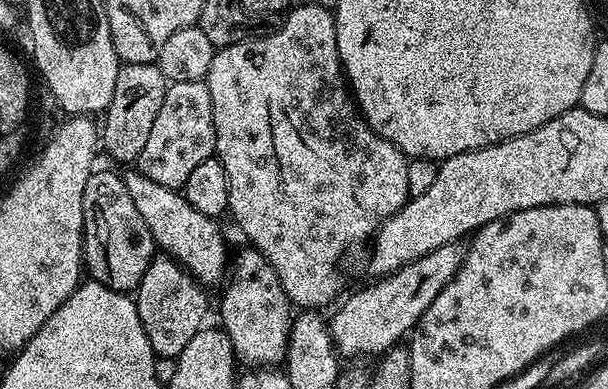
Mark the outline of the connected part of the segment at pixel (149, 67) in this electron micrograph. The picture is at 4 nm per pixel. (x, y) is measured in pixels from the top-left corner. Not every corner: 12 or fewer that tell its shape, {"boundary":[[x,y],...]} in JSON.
{"boundary":[[156,63],[117,69],[99,144],[132,165],[163,106]]}

